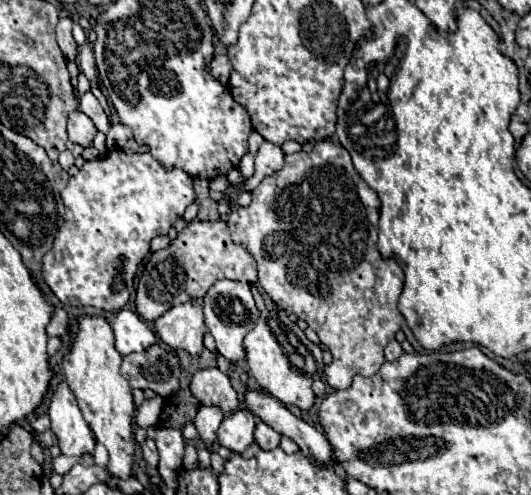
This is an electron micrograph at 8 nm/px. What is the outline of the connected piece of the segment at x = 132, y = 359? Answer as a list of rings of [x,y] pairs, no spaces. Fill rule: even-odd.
[[[153,344],[139,354],[125,356],[121,364],[121,374],[131,388],[149,388],[155,394],[169,398],[179,390],[181,364],[171,350],[161,344]]]

